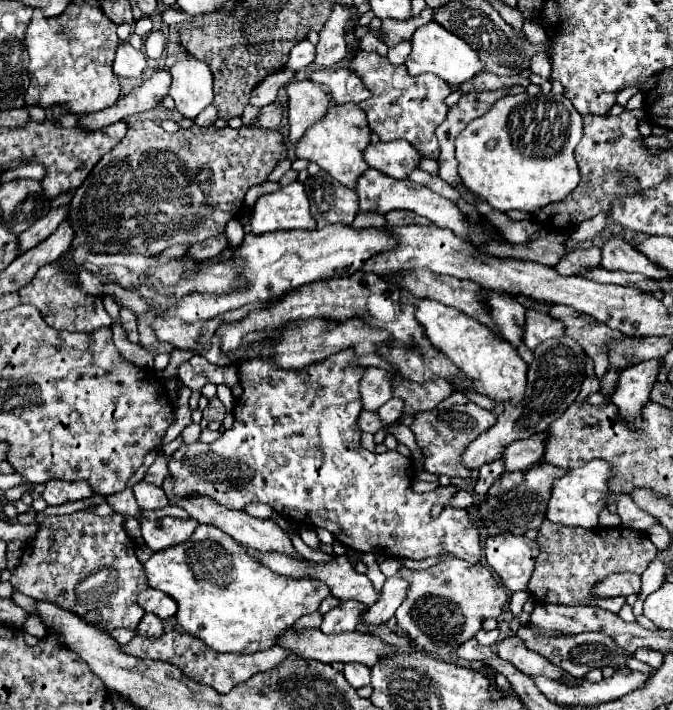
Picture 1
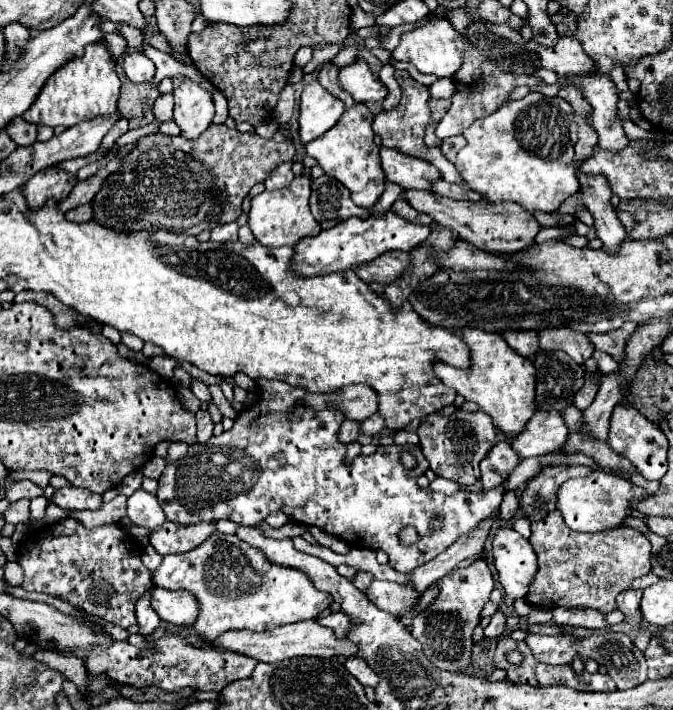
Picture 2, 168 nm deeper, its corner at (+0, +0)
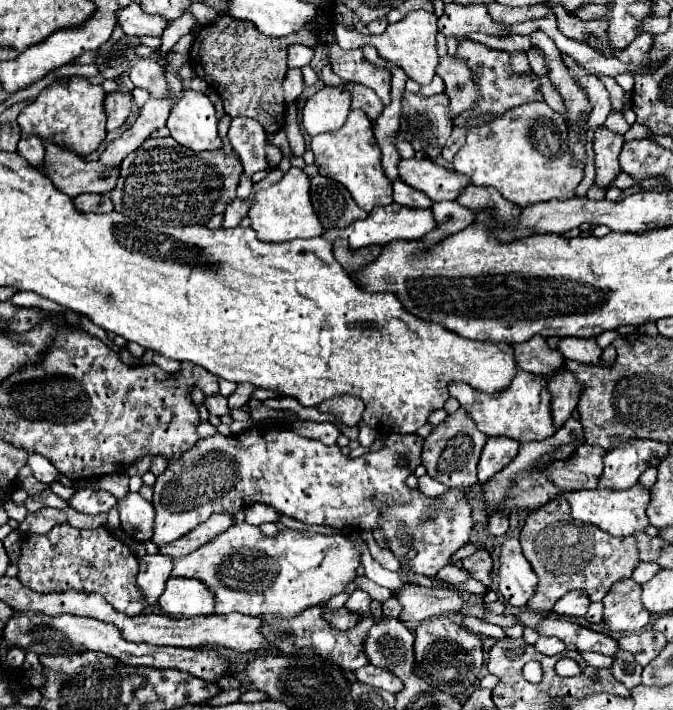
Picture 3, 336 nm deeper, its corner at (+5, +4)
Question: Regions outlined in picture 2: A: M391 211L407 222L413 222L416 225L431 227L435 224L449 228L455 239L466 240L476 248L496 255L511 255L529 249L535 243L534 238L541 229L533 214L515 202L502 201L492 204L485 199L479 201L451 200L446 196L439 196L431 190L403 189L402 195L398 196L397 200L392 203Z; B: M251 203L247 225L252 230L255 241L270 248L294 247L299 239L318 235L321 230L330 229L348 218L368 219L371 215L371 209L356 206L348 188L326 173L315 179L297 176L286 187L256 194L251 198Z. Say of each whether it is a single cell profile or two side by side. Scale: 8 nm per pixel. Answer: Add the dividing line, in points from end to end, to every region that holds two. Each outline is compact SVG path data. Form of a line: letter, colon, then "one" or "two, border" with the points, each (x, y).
A: two, border (402, 193), (405, 200), (412, 207), (418, 212), (426, 213), (434, 223)
B: two, border (311, 179), (308, 204), (311, 214), (322, 229)

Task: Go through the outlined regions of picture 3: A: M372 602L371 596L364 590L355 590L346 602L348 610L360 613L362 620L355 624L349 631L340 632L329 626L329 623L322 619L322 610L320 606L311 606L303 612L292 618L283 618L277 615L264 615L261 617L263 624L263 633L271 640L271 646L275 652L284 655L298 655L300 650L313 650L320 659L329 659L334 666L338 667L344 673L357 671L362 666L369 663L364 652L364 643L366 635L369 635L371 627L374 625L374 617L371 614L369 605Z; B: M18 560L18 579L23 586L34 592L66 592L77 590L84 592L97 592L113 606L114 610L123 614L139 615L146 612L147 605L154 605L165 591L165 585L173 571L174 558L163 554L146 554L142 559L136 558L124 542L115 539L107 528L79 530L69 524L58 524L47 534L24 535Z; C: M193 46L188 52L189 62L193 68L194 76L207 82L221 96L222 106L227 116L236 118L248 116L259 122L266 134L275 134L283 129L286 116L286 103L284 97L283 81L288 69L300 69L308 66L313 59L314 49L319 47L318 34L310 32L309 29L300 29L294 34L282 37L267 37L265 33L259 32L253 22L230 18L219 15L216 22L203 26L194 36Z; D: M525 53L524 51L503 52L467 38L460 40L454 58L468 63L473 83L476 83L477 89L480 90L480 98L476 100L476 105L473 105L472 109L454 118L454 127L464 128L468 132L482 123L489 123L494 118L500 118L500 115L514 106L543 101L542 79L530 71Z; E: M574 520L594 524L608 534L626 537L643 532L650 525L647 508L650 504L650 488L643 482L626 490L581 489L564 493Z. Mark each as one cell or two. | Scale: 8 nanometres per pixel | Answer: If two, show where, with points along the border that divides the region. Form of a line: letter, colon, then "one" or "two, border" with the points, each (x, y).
A: one
B: two, border (139, 560), (136, 584), (147, 604)
C: two, border (313, 49), (303, 43), (293, 42), (287, 48), (288, 68)
D: two, border (510, 53), (511, 66), (518, 73), (530, 71)
E: one

